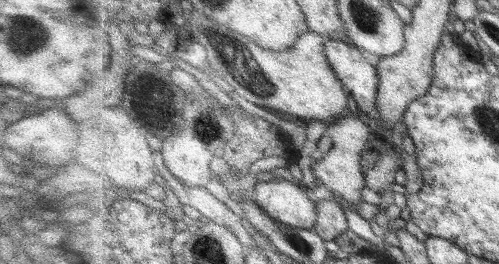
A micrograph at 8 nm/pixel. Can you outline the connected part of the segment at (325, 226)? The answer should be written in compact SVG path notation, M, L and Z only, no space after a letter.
M319 200L317 211L319 217L315 228L326 240L336 241L339 236L349 231L347 210L336 200Z

